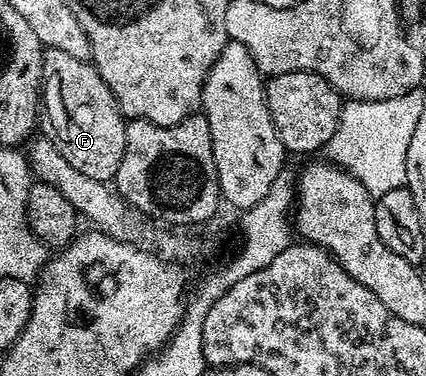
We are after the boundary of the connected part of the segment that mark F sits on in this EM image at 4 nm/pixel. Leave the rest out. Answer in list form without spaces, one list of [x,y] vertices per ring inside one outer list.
[[[43,49],[40,106],[44,111],[44,126],[46,122],[50,129],[48,137],[60,156],[64,156],[72,168],[84,172],[84,176],[113,183],[124,156],[128,119],[93,61],[68,56],[68,52]]]

